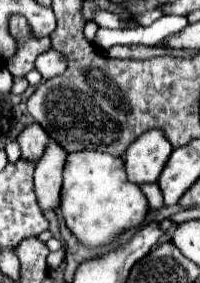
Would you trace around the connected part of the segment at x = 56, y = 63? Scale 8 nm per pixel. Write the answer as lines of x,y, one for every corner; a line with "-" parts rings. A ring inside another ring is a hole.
48,50
36,58
36,70
42,74
44,80
60,76
66,70
66,58
56,50

